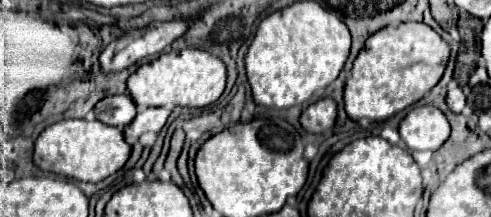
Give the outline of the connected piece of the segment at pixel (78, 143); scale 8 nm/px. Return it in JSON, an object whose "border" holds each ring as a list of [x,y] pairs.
{"border":[[[62,120],[42,130],[34,142],[32,162],[48,172],[74,178],[80,182],[100,182],[120,170],[130,156],[122,130],[102,124],[100,120]]]}

